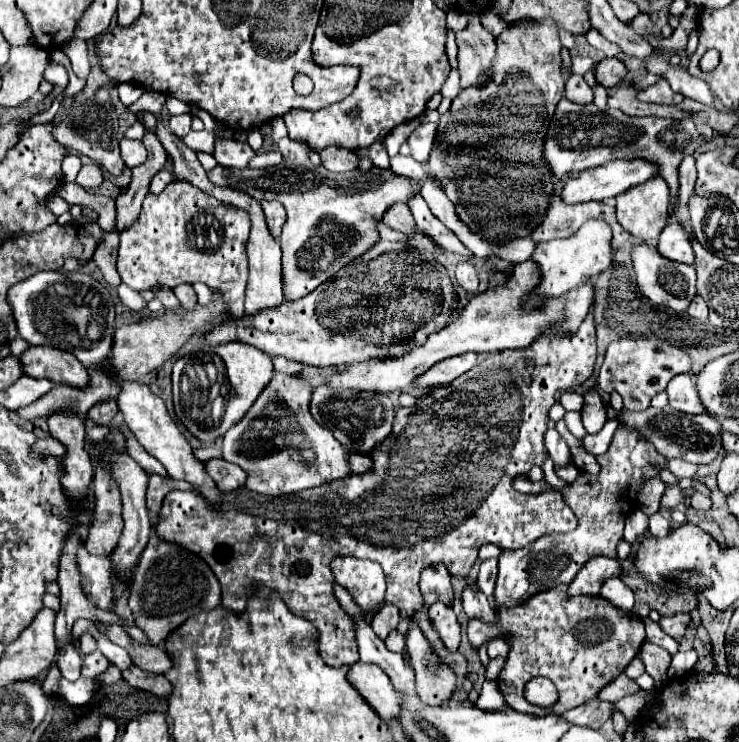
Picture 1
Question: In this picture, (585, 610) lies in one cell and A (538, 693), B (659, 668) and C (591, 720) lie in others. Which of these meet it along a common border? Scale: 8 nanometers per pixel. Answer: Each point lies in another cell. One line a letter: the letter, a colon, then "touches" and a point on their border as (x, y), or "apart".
A: touches (538, 705)
B: touches (639, 648)
C: touches (577, 706)

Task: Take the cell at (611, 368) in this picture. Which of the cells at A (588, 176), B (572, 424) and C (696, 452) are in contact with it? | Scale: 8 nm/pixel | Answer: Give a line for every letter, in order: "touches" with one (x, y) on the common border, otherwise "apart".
A: apart
B: apart
C: touches (637, 410)

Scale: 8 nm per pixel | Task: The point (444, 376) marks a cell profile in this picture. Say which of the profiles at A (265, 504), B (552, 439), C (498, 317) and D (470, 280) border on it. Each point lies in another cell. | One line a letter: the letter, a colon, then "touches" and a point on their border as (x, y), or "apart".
A: touches (451, 382)
B: apart
C: touches (446, 359)
D: apart

